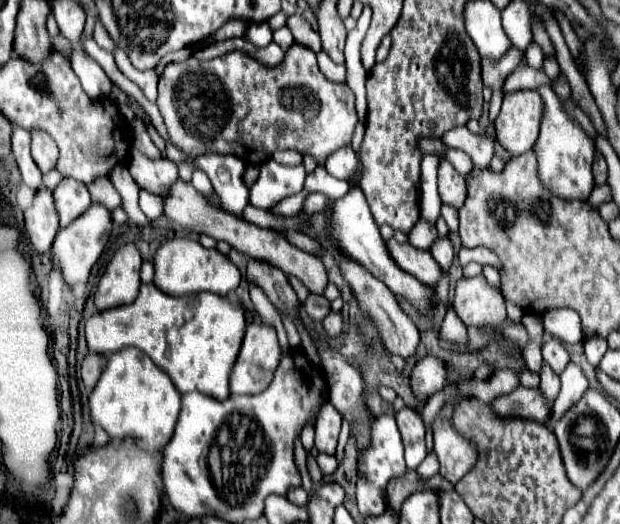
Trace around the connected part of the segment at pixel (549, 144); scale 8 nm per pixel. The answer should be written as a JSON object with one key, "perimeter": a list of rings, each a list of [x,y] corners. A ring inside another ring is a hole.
{"perimeter":[[[549,85],[539,89],[543,97],[543,119],[539,139],[533,147],[537,157],[537,175],[539,181],[561,199],[587,199],[587,173],[591,173],[593,157],[595,157],[595,141],[583,131],[583,127],[567,115],[561,99],[553,93]]]}

